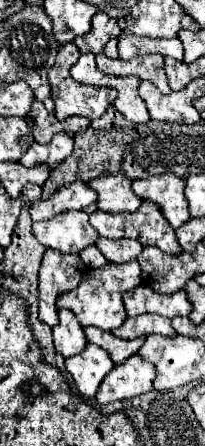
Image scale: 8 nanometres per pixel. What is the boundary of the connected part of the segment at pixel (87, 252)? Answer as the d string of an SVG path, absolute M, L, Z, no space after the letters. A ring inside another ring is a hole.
M96 246L84 248L84 250L80 252L80 258L82 258L82 262L84 262L88 268L100 268L100 266L104 266L104 264L108 262L108 260L102 256L102 252L96 250Z

